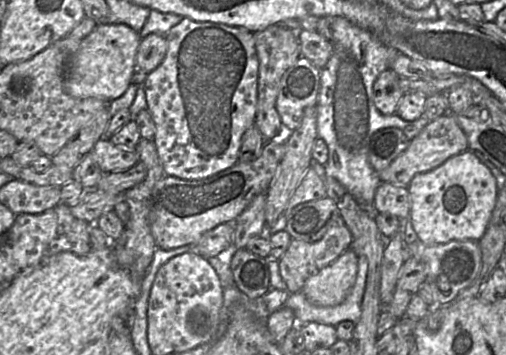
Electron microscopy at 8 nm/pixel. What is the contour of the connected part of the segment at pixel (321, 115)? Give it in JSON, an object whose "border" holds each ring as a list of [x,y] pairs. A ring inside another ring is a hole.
{"border":[[[331,17],[331,32],[333,52],[327,64],[320,70],[320,92],[316,104],[317,134],[328,148],[328,160],[324,170],[327,175],[334,177],[347,189],[364,211],[374,211],[374,197],[381,180],[368,159],[369,144],[373,134],[381,129],[395,127],[399,128],[410,141],[429,121],[423,117],[414,121],[405,121],[395,113],[383,115],[374,105],[373,85],[379,74],[388,69],[398,57],[400,54],[398,50],[385,45],[376,35],[354,25],[345,17]]]}

